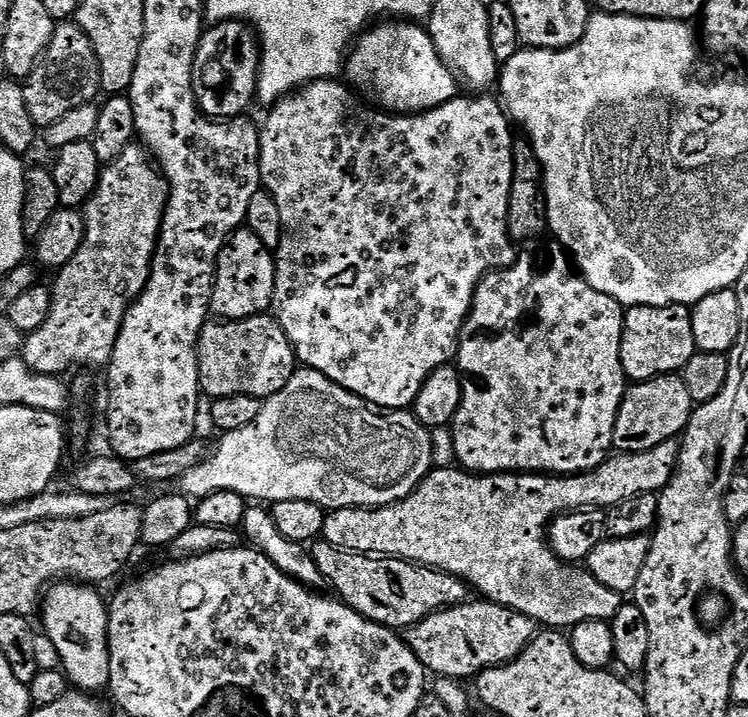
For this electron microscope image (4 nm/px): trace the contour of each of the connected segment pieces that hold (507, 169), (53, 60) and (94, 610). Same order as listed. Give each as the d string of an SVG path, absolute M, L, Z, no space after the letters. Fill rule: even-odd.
M336 78L326 80L313 80L310 84L296 89L295 92L289 92L281 100L271 105L268 117L265 118L264 124L260 128L260 182L263 191L268 192L276 200L278 214L284 223L284 235L280 238L280 246L275 249L274 259L276 262L276 281L274 282L274 298L272 299L271 311L275 319L279 320L286 338L292 343L292 348L296 352L297 361L304 368L313 368L318 370L330 382L342 386L348 392L353 392L358 398L362 398L380 410L408 410L413 407L418 398L418 390L422 390L422 382L434 374L444 364L452 364L456 358L456 352L460 348L460 335L464 329L464 324L468 321L468 311L472 308L472 299L476 293L476 287L480 285L481 280L490 272L497 270L507 270L516 263L518 259L517 249L514 247L513 240L508 236L508 207L510 206L510 182L514 178L514 154L512 146L514 135L512 136L513 125L510 123L510 117L501 101L495 95L490 94L470 94L474 96L457 95L456 99L446 102L441 108L431 108L423 114L389 114L383 110L377 110L369 106L347 83L341 82Z
M60 22L57 23L50 46L46 46L46 50L40 55L40 60L36 63L36 69L26 77L23 81L24 93L26 94L26 106L30 106L30 118L34 118L37 129L43 130L49 128L54 122L58 122L58 118L63 118L64 115L70 114L70 110L74 110L78 106L86 106L93 103L97 98L96 95L101 95L102 89L100 87L100 71L98 70L98 54L94 54L94 46L90 46L90 38L86 38L86 34L74 22Z
M56 582L45 591L42 597L42 613L44 612L43 635L54 642L58 649L60 668L68 678L73 689L89 694L103 693L108 687L110 678L110 650L108 649L108 613L109 605L99 596L95 587L83 582Z

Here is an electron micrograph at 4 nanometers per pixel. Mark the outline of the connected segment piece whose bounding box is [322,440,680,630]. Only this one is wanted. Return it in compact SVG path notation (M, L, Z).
M667 440L662 442L662 446L654 446L654 450L609 455L594 470L571 476L539 472L473 474L459 466L436 466L408 497L397 504L388 504L385 508L337 508L329 511L324 517L322 539L330 542L330 546L338 546L338 550L408 560L412 564L434 568L437 572L449 572L464 581L469 589L476 591L477 588L483 599L518 610L518 614L526 614L548 630L571 630L578 622L591 620L610 622L626 603L625 597L602 586L602 582L583 567L558 559L548 543L548 525L566 512L586 508L607 510L638 494L663 492L676 472L679 457L680 444L676 440Z

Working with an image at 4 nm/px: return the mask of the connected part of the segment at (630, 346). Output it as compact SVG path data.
M685 305L638 306L624 314L622 330L622 366L629 381L652 380L656 376L679 373L697 352L692 313Z

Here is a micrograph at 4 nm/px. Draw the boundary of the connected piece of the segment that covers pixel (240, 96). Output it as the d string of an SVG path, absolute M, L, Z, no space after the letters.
M222 20L201 35L191 84L200 111L209 119L235 119L243 115L250 102L255 101L259 76L260 43L253 25L242 20Z

